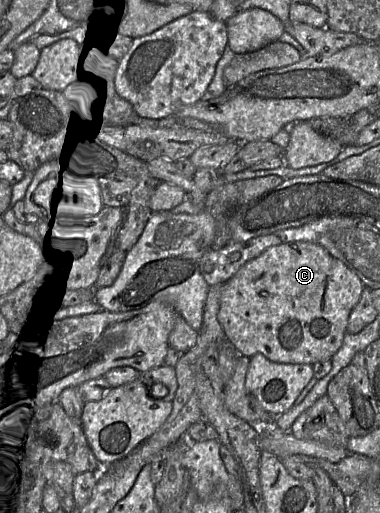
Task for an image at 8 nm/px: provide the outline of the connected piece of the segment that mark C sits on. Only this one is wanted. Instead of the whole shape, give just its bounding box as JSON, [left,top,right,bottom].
[217,242,364,364]

